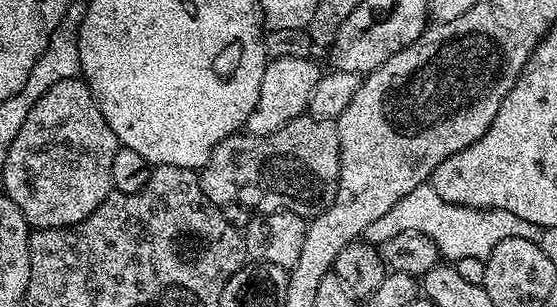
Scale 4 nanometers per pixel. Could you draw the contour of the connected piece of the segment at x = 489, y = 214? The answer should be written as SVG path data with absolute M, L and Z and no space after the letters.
M431 185L417 187L399 205L395 205L379 221L375 221L372 230L377 234L378 240L395 237L395 233L414 231L420 235L431 237L435 241L438 252L445 255L446 260L456 261L463 257L479 257L485 260L499 245L499 241L507 241L509 237L523 237L524 239L537 239L539 229L533 223L515 217L515 213L498 211L496 209L482 209L479 207L464 207L443 201L439 193Z

